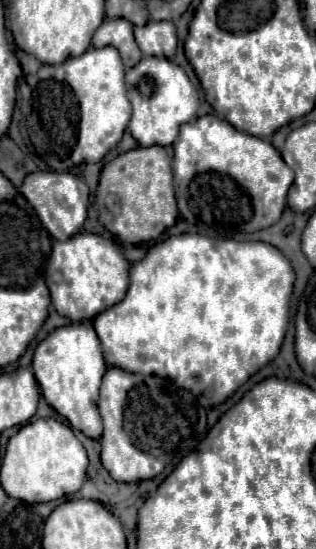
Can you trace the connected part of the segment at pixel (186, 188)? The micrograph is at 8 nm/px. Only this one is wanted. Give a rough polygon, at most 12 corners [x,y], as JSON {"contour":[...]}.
{"contour":[[217,115],[181,125],[179,213],[233,239],[279,221],[293,169]]}

